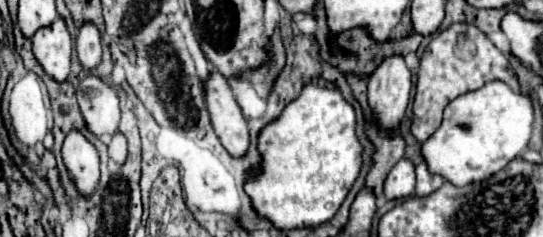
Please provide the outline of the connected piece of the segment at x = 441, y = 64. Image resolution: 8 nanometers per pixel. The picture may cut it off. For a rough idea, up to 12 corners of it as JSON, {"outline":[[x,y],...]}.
{"outline":[[452,24],[426,46],[412,134],[426,142],[452,98],[516,86],[482,30]]}

